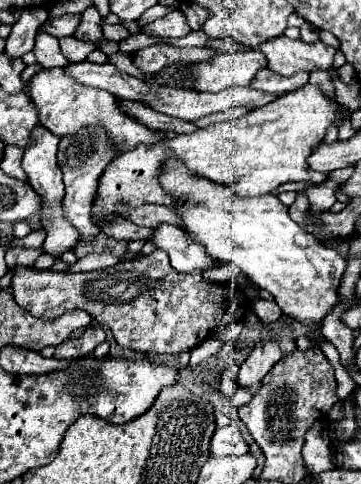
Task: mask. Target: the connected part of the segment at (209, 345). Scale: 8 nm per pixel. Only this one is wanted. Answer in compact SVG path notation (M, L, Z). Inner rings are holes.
M207 338L207 340L203 340L199 346L195 346L193 350L191 350L191 368L195 370L197 368L197 364L201 364L203 360L207 360L209 356L213 356L213 354L217 354L219 350L221 350L221 346L223 346L223 340L219 340L219 338Z

